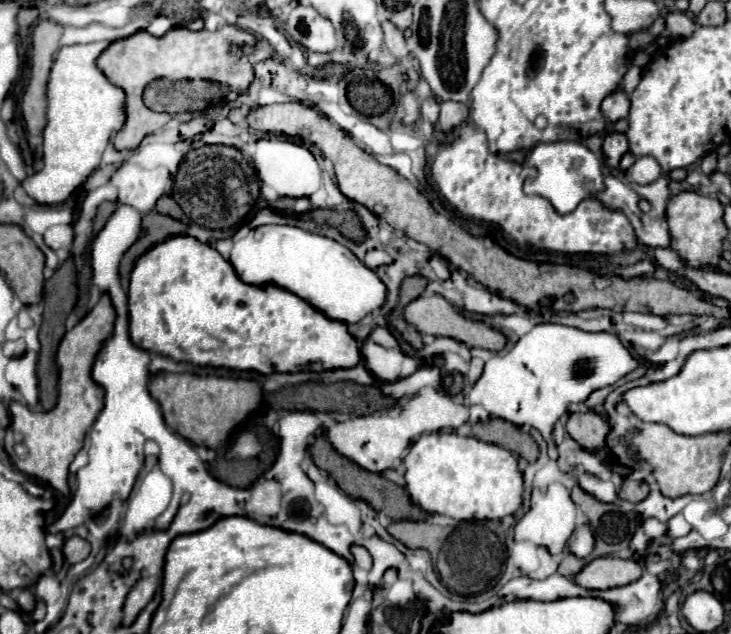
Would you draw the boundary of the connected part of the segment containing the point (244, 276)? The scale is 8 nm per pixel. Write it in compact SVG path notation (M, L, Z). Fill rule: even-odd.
M292 225L243 226L232 237L230 263L238 277L250 285L274 283L308 301L326 317L358 323L384 303L386 289L372 269L360 263L350 249L334 239L302 231Z

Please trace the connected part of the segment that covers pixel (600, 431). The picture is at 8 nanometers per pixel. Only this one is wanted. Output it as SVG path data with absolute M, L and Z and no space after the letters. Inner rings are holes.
M594 411L572 413L566 421L568 435L586 451L604 449L604 437L610 431L610 425Z

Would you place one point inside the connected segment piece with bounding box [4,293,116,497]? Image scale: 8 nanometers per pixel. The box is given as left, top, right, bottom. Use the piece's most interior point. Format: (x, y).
(54, 437)

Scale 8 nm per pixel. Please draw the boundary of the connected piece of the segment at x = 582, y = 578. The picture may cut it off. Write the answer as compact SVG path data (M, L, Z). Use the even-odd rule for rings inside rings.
M600 557L590 561L580 573L574 575L574 581L584 589L612 589L624 587L642 577L642 567L634 559L618 557Z

